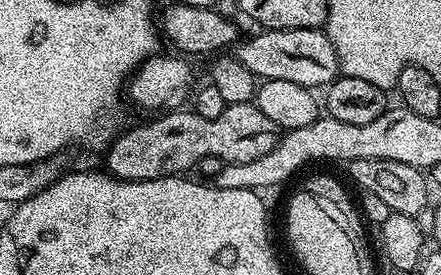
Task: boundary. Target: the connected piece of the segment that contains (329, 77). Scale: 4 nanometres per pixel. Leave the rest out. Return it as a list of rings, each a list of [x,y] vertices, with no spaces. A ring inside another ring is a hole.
[[[271,28],[258,33],[250,40],[242,39],[235,48],[235,59],[247,66],[253,76],[261,80],[295,82],[314,90],[324,89],[337,79],[339,65],[328,32],[321,28]]]

